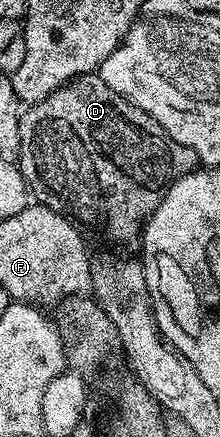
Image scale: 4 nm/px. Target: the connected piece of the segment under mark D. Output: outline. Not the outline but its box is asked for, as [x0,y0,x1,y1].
[16,73,200,243]

